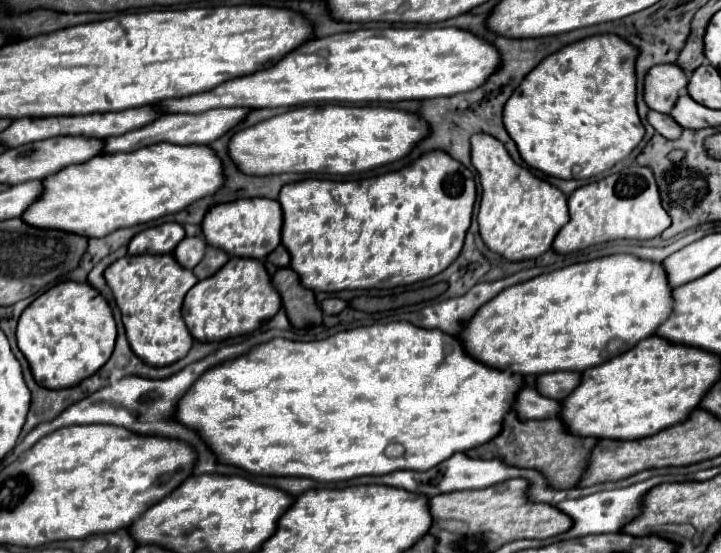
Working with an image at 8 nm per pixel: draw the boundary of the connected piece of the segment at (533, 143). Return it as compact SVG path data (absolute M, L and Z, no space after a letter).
M592 36L544 58L514 90L504 106L504 126L516 142L522 160L548 176L582 180L610 170L644 138L644 126L636 112L636 50L618 36Z

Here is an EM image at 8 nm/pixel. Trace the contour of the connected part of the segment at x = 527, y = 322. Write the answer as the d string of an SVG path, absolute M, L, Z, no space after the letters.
M612 254L588 262L578 262L550 274L540 274L528 282L502 290L498 298L486 302L482 310L470 320L466 332L462 332L462 342L478 362L494 366L498 370L510 370L516 374L542 374L538 376L538 392L542 396L564 400L580 382L582 374L592 366L604 362L602 352L610 340L622 340L626 348L636 346L640 340L656 334L658 326L666 322L672 314L674 296L672 286L668 284L666 270L660 262L640 260L632 254Z

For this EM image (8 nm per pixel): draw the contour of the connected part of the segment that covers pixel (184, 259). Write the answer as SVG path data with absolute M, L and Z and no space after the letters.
M194 236L194 238L184 238L176 248L174 248L174 258L176 262L182 266L182 268L188 268L192 270L204 256L204 248L206 248L206 242L200 238L200 236Z

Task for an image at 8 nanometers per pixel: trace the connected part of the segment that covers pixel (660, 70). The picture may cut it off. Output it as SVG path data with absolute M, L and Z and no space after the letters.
M676 64L654 66L644 78L644 100L650 110L670 114L680 94L686 92L688 76Z

